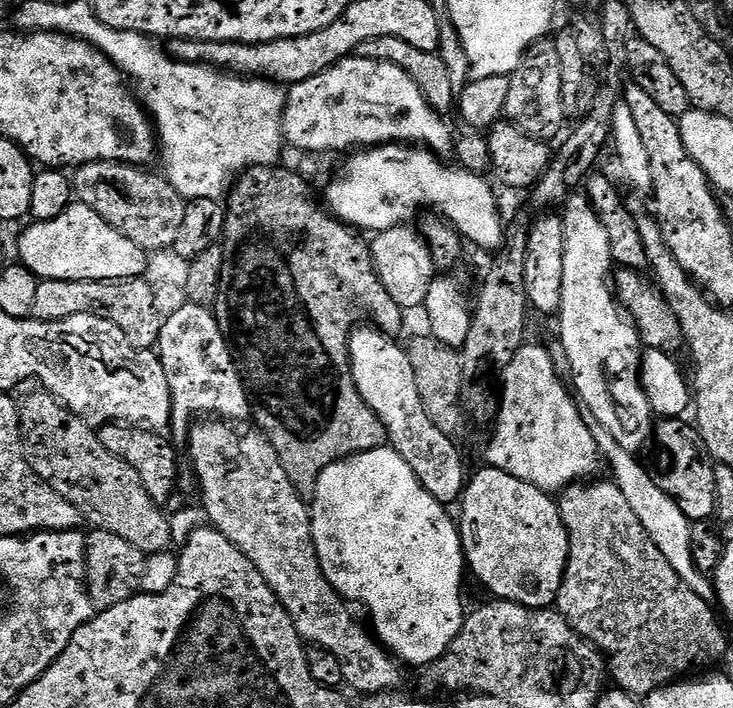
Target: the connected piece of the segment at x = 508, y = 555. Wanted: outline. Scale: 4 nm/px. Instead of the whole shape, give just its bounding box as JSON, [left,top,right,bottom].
[459,466,568,608]

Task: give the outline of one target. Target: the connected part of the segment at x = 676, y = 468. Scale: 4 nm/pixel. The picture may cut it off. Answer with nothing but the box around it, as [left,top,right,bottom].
[656,418,717,522]

